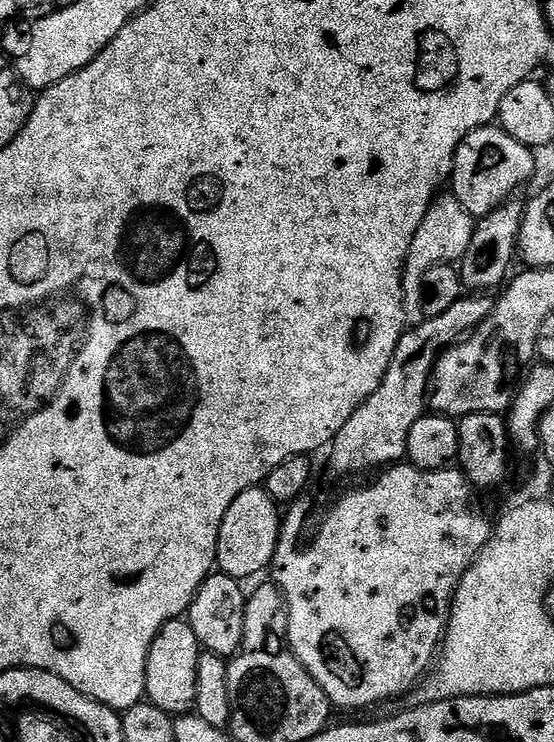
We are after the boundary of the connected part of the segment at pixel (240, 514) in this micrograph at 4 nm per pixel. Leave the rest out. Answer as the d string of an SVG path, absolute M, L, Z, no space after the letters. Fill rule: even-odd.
M257 486L238 494L230 510L226 510L226 518L222 518L222 526L218 530L216 568L223 575L232 576L241 582L247 582L251 576L258 575L263 568L265 571L276 553L281 523L281 509L263 487Z

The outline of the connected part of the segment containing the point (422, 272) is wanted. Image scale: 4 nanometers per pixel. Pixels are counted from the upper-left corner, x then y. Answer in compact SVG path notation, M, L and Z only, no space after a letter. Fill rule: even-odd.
M440 194L432 201L430 210L426 210L426 218L422 218L422 226L418 226L418 234L414 234L414 242L410 242L408 256L404 259L405 325L415 326L426 319L422 310L422 278L426 278L426 270L439 264L455 265L463 260L475 225L476 220L466 210L466 206L458 202L456 196Z

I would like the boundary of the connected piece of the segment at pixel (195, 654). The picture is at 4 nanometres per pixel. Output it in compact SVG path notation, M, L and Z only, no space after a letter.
M187 619L166 622L166 626L158 630L146 662L144 691L147 703L158 706L158 710L168 713L173 718L191 713L196 707L198 658L201 651L198 638L194 638L194 630L189 626Z

